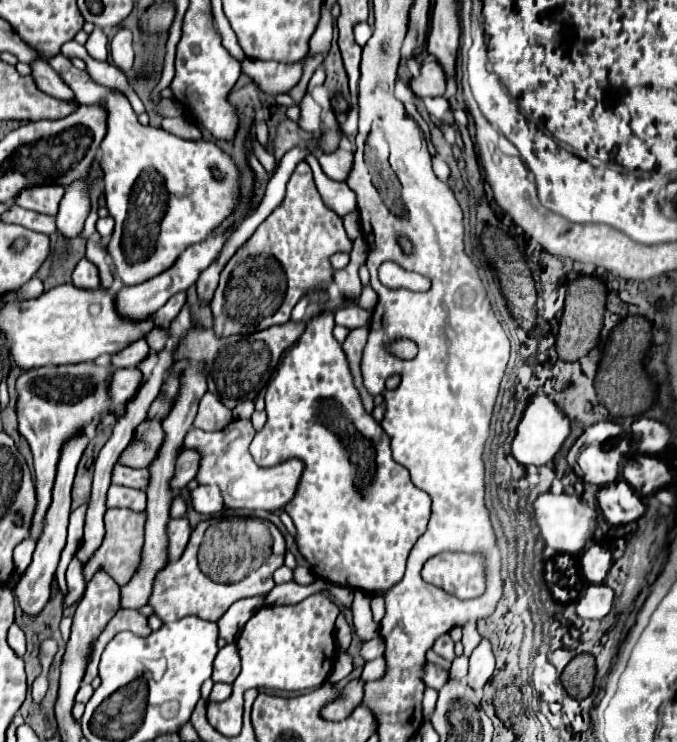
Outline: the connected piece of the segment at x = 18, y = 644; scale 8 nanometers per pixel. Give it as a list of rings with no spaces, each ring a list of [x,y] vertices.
[[[15,623],[11,625],[7,641],[9,641],[11,649],[13,649],[19,657],[23,657],[23,655],[25,655],[25,633],[21,631],[21,627],[19,627],[19,625],[15,625]]]

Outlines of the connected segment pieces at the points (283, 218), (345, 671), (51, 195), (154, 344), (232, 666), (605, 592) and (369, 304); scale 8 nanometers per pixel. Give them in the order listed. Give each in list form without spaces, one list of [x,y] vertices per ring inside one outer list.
[[[305,161],[297,163],[291,179],[287,181],[287,193],[281,205],[257,227],[249,241],[231,257],[231,261],[221,271],[219,287],[209,305],[213,313],[215,335],[249,335],[273,325],[287,323],[303,292],[325,289],[333,283],[333,269],[329,265],[329,257],[339,251],[349,251],[347,245],[351,245],[351,239],[343,229],[343,221],[339,215],[335,215],[331,209],[323,205],[313,181],[311,167]]]
[[[341,653],[341,655],[337,655],[337,659],[335,659],[335,665],[333,665],[327,681],[329,681],[329,683],[339,683],[339,681],[345,679],[351,671],[353,671],[351,657],[349,657],[347,653]]]
[[[51,185],[33,187],[33,189],[23,191],[15,203],[21,205],[23,209],[29,209],[29,211],[35,211],[35,213],[57,215],[63,193],[65,193],[63,187],[51,187]]]
[[[155,325],[147,335],[145,335],[145,341],[147,345],[153,349],[153,351],[163,351],[167,341],[169,341],[169,327],[163,327],[163,325]]]
[[[235,643],[219,649],[215,663],[213,663],[213,681],[231,685],[237,679],[239,671],[241,671],[241,663],[239,663],[239,655],[235,651]]]
[[[587,585],[573,605],[581,619],[603,619],[613,607],[613,589],[607,585]]]
[[[363,286],[362,288],[362,308],[372,310],[375,308],[378,301],[376,292],[371,289],[371,286]]]

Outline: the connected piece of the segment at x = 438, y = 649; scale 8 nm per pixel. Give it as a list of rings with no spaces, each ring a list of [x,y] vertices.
[[[447,634],[447,635],[442,635],[441,637],[439,637],[439,639],[437,639],[437,641],[435,641],[433,645],[433,650],[438,655],[452,662],[456,657],[454,646],[455,646],[454,641],[450,637],[450,635]]]

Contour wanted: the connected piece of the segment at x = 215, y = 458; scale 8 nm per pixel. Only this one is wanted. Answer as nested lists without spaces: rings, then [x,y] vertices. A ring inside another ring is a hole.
[[[233,419],[225,429],[215,433],[191,429],[187,433],[187,449],[195,449],[201,455],[195,481],[199,485],[219,487],[223,505],[229,509],[279,511],[291,501],[291,495],[295,495],[295,483],[299,481],[303,465],[299,459],[287,459],[285,463],[273,467],[255,465],[249,453],[249,443],[253,437],[255,429],[249,419]]]

